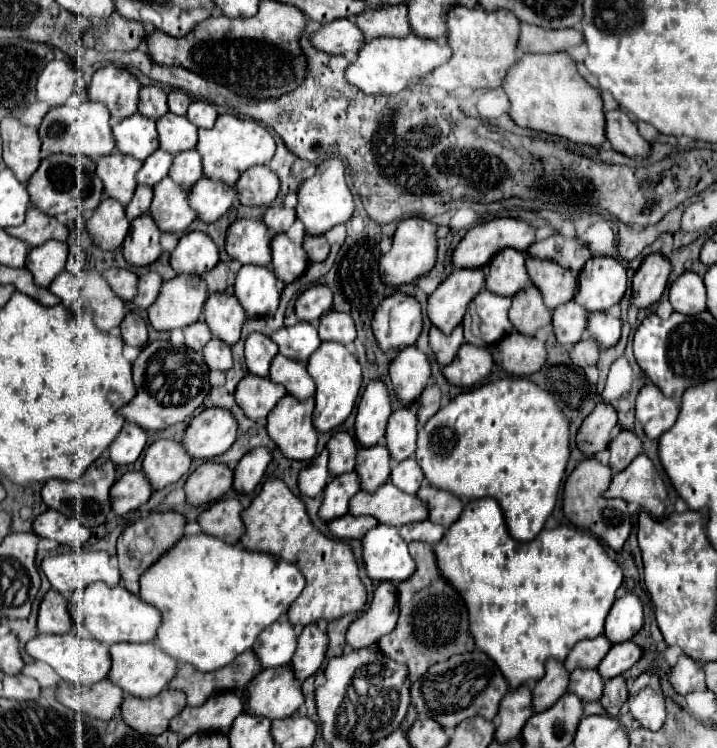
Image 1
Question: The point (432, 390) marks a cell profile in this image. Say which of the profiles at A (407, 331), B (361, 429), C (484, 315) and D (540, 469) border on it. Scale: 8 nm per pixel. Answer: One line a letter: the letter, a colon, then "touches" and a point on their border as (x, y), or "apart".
A: apart
B: apart
C: apart
D: touches (430, 417)

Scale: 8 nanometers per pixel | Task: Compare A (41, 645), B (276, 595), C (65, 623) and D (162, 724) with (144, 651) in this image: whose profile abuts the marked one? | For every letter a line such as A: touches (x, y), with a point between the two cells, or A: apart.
A: touches (110, 661)
B: touches (166, 652)
C: apart
D: touches (146, 697)

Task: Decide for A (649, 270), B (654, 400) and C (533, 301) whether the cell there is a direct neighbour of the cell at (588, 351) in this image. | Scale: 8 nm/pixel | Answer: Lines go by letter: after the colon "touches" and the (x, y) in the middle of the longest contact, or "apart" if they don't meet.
A: apart
B: apart
C: apart

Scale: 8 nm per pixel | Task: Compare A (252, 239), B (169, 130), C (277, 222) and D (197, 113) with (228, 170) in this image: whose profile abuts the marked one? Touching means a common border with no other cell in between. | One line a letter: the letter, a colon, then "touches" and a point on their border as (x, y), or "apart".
A: apart
B: touches (197, 138)
C: apart
D: touches (210, 127)

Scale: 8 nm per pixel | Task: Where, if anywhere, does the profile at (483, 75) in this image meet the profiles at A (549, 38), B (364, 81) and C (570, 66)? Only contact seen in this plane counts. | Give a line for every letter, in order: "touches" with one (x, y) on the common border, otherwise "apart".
A: touches (517, 40)
B: touches (441, 64)
C: touches (509, 70)

